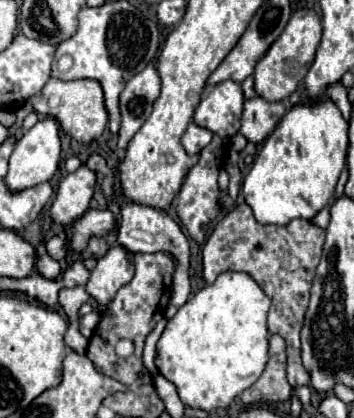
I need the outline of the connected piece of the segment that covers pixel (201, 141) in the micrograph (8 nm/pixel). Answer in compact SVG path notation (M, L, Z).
M190 123L182 137L182 145L188 155L196 155L210 143L210 139L212 139L212 131L208 131L196 123Z

